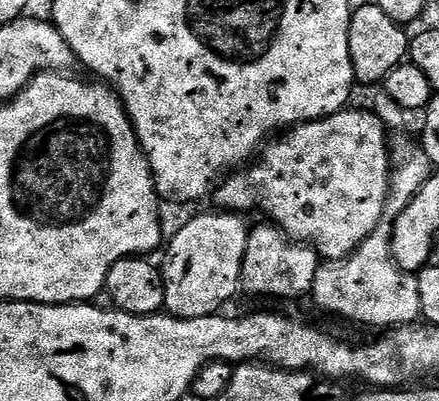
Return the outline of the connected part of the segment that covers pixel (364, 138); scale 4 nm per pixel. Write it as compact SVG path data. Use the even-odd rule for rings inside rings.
M345 107L317 121L306 121L269 140L251 164L229 172L217 184L214 190L214 198L220 204L217 206L241 215L249 215L255 209L265 213L268 216L265 218L271 224L283 229L294 240L311 245L324 261L343 261L350 256L385 220L394 168L390 156L389 130L367 108L352 108Z

